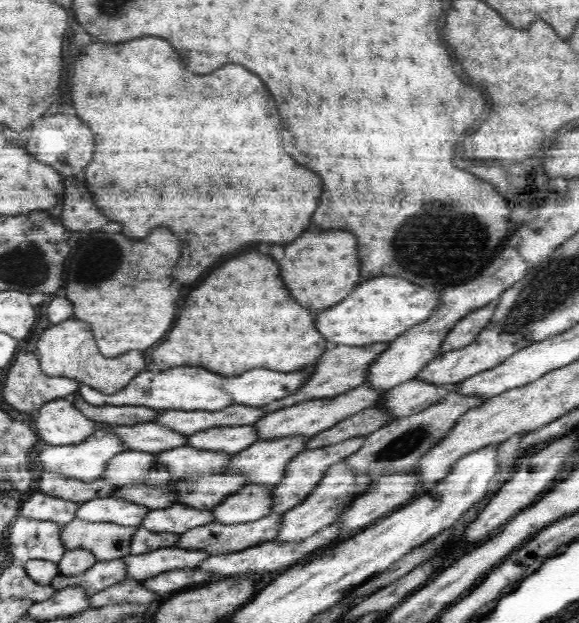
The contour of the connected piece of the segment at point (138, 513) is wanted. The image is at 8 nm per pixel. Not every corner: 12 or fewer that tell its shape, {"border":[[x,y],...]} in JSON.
{"border":[[119,496],[80,503],[75,517],[139,526],[144,504]]}

